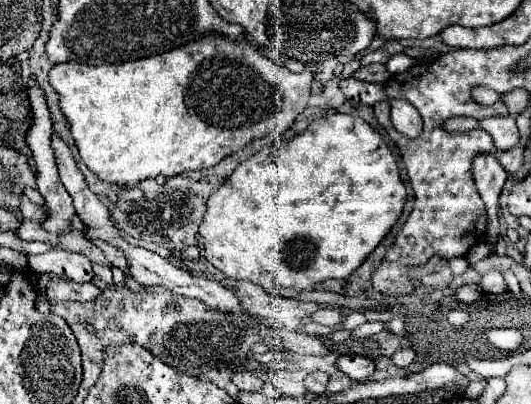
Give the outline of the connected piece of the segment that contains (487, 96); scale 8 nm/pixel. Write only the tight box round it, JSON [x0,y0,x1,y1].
[473,87,499,105]

